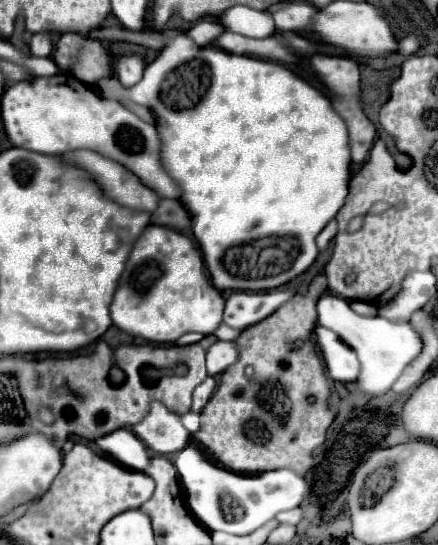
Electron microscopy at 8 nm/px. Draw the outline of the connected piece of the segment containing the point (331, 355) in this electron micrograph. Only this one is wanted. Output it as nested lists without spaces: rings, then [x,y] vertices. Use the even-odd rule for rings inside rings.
[[[317,327],[315,335],[317,345],[325,357],[329,377],[339,383],[353,383],[361,371],[355,351],[347,347],[339,335],[335,335],[325,327]]]

